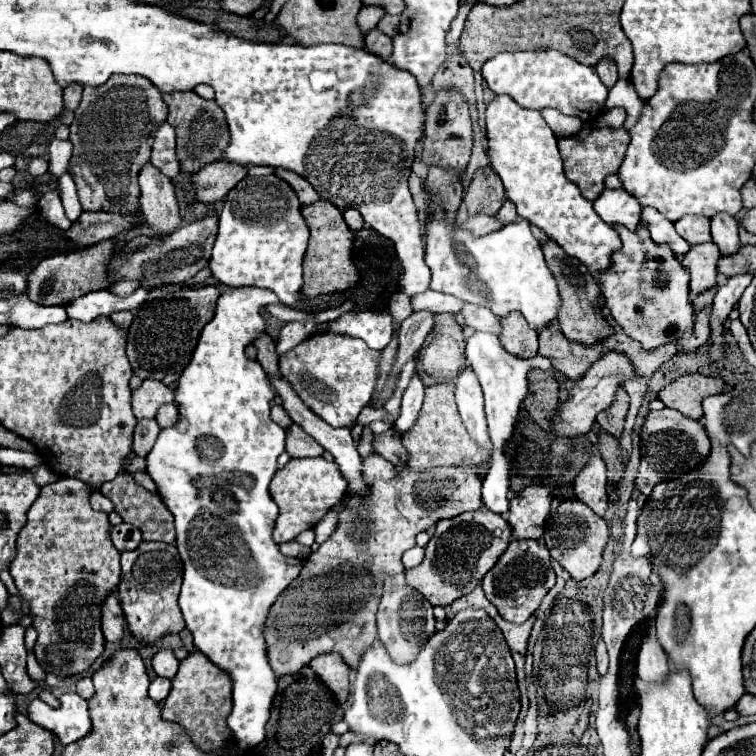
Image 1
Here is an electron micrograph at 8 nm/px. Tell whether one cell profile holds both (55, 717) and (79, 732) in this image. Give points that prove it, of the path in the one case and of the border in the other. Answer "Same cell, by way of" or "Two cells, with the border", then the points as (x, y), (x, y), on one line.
Same cell, by way of (83, 725), (80, 732)

